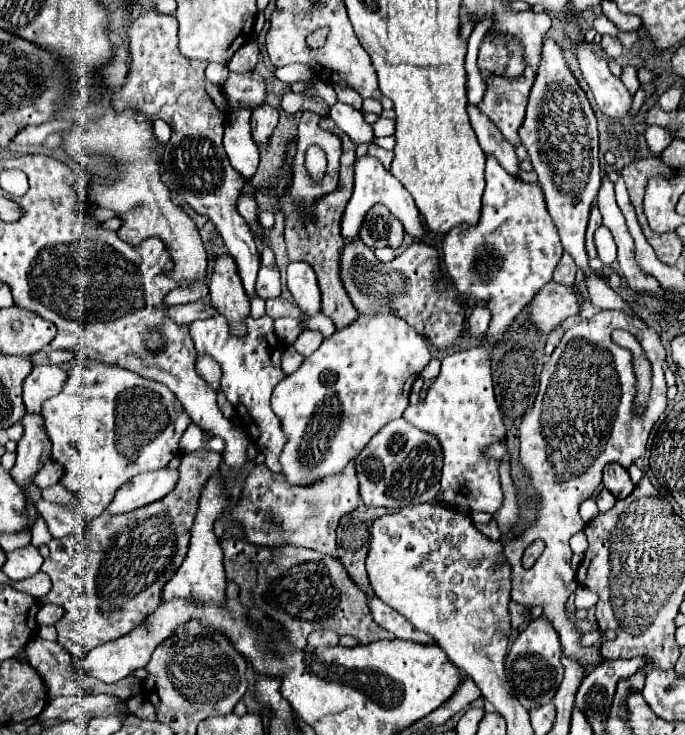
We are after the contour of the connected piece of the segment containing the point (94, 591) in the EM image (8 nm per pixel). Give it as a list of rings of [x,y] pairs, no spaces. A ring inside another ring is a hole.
[[[197,450],[183,454],[179,480],[165,498],[127,514],[101,514],[81,534],[73,532],[49,542],[51,554],[41,570],[49,574],[53,588],[45,602],[65,610],[63,618],[55,624],[57,642],[73,660],[81,660],[91,648],[133,630],[145,614],[157,608],[161,588],[171,580],[187,554],[199,496],[207,480],[219,472],[219,466],[219,452]]]

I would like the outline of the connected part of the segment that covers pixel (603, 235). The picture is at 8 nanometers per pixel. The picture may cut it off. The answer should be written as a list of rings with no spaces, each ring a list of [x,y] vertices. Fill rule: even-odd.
[[[599,226],[595,232],[595,246],[597,246],[597,254],[605,264],[613,264],[617,260],[617,246],[615,240],[611,236],[611,230],[607,230],[605,226]]]

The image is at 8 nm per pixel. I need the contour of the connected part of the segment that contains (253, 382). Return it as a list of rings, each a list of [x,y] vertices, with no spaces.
[[[211,316],[205,320],[195,320],[189,324],[189,334],[193,338],[197,356],[211,356],[221,366],[221,390],[233,408],[239,414],[241,424],[247,428],[255,446],[265,454],[265,464],[271,472],[281,472],[279,454],[285,446],[285,436],[279,424],[279,418],[273,414],[269,398],[279,380],[283,380],[281,372],[281,350],[283,344],[273,332],[273,320],[263,316],[259,320],[247,318],[247,336],[237,338],[229,332],[223,316]]]

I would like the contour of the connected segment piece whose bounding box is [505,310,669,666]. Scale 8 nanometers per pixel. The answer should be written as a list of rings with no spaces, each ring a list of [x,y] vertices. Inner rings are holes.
[[[603,310],[589,320],[579,318],[569,330],[565,330],[559,346],[553,350],[549,362],[545,362],[535,404],[523,416],[519,426],[519,464],[527,470],[529,484],[537,492],[541,514],[519,536],[505,544],[505,556],[513,568],[511,598],[519,604],[541,604],[545,608],[545,616],[553,622],[561,636],[563,654],[579,660],[583,666],[597,664],[603,658],[593,646],[579,646],[581,632],[577,632],[565,616],[565,602],[577,588],[575,572],[571,570],[573,552],[569,548],[569,538],[585,528],[585,522],[579,516],[579,506],[591,498],[601,484],[605,464],[616,462],[623,468],[629,468],[645,454],[649,432],[669,402],[663,366],[665,348],[661,346],[657,332],[643,320],[619,310]],[[615,328],[623,328],[639,338],[653,366],[653,390],[643,418],[635,418],[631,414],[635,396],[631,352],[611,342],[611,332]],[[535,540],[543,540],[547,546],[533,568],[523,570],[523,550]]]

